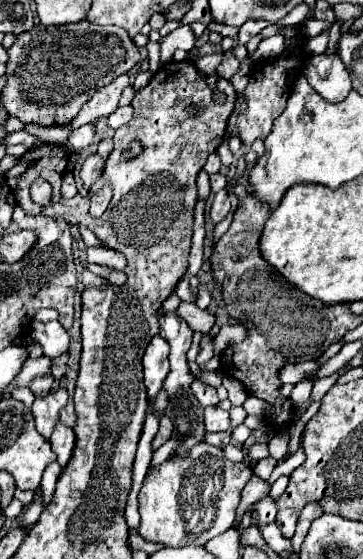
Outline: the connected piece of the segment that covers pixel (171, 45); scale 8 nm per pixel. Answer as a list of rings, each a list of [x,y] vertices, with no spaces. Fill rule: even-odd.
[[[180,26],[178,30],[166,34],[160,40],[160,62],[166,64],[166,62],[172,60],[172,56],[174,56],[176,50],[190,52],[194,46],[196,46],[196,38],[194,38],[190,26]]]

